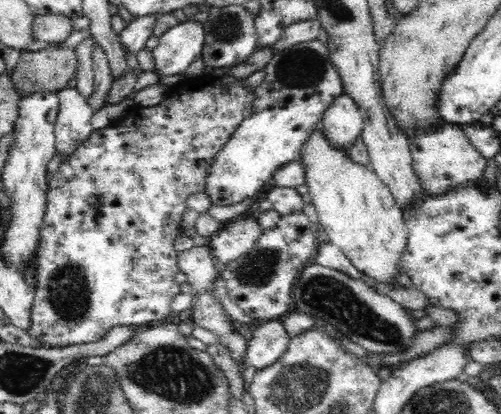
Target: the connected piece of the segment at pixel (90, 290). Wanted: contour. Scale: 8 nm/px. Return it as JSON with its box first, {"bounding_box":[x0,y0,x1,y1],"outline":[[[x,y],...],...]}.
{"bounding_box":[30,76,255,348],"outline":[[[233,76],[206,77],[206,86],[194,90],[193,77],[184,84],[180,84],[178,96],[166,98],[158,106],[140,107],[137,105],[134,112],[127,112],[122,120],[109,124],[106,128],[94,129],[88,140],[82,141],[76,150],[57,166],[56,172],[49,179],[46,192],[46,214],[44,226],[40,228],[40,242],[35,252],[37,268],[35,270],[35,296],[30,314],[30,331],[32,337],[39,339],[46,348],[66,348],[76,344],[89,344],[102,340],[106,334],[118,325],[134,325],[145,327],[148,322],[155,322],[168,317],[171,312],[172,299],[180,293],[180,284],[174,276],[180,271],[178,267],[178,251],[175,249],[175,240],[183,234],[182,216],[186,212],[186,198],[192,193],[204,192],[206,176],[214,162],[214,156],[230,141],[240,123],[252,112],[252,103],[255,99],[255,88],[247,88],[241,84],[241,79]]]}

